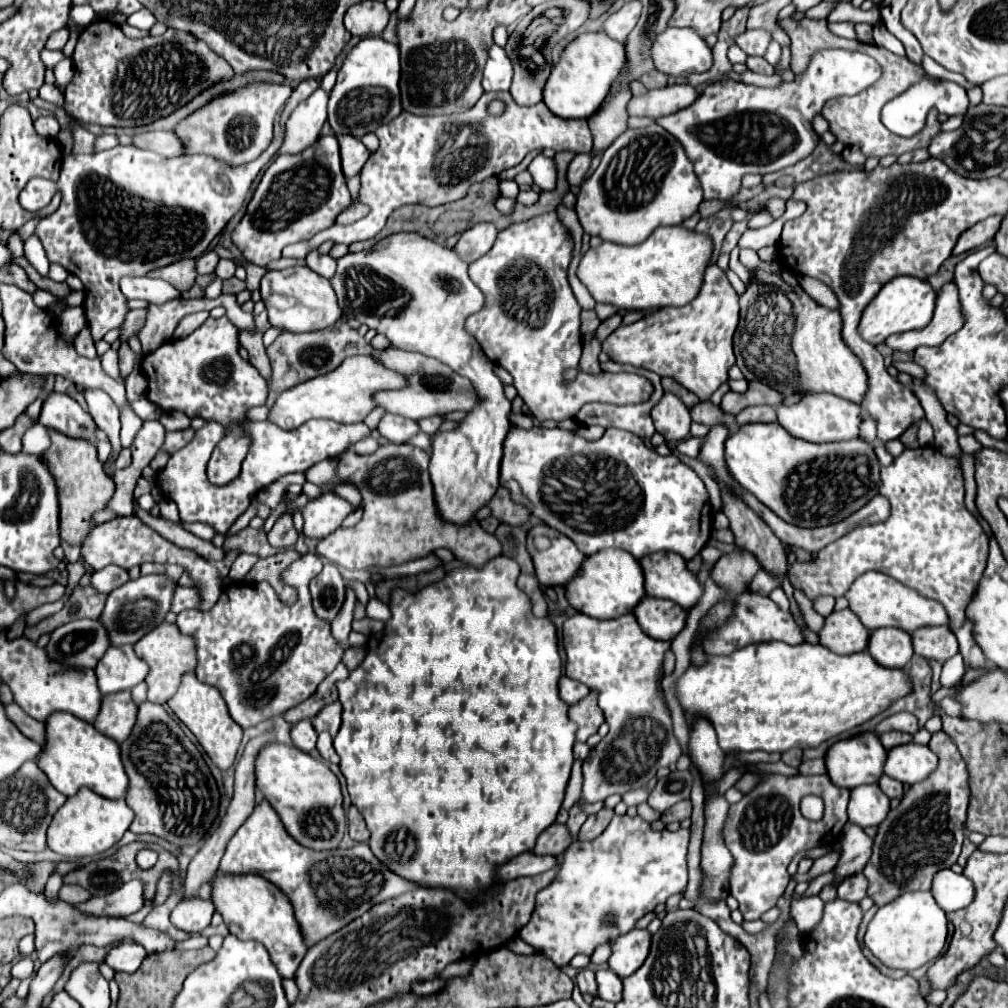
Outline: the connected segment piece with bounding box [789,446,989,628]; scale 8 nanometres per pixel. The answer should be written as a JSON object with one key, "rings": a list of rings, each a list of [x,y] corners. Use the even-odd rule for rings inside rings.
{"rings":[[[935,446],[903,450],[889,466],[881,468],[879,494],[889,500],[891,516],[879,524],[859,526],[827,544],[811,564],[795,562],[789,568],[793,588],[803,590],[811,600],[823,594],[839,598],[861,574],[877,570],[941,602],[953,618],[951,628],[961,626],[969,598],[987,566],[989,540],[963,504],[963,476],[957,474],[957,466]]]}

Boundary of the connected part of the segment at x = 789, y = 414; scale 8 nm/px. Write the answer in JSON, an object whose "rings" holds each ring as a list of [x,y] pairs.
{"rings":[[[805,394],[797,404],[777,406],[779,424],[793,436],[809,442],[835,442],[859,438],[859,424],[863,422],[863,410],[859,404],[839,398],[835,394]]]}

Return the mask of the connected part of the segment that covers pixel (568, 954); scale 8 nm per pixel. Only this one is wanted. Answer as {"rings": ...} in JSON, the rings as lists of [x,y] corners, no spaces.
{"rings":[[[613,816],[607,830],[591,840],[579,842],[575,840],[561,856],[561,870],[555,880],[537,894],[535,912],[525,928],[521,928],[519,936],[539,948],[547,958],[551,958],[559,968],[569,964],[575,954],[591,954],[593,948],[601,942],[611,942],[619,934],[625,934],[635,928],[635,922],[651,912],[657,904],[663,904],[669,896],[681,894],[687,886],[687,846],[689,846],[691,830],[681,828],[677,832],[669,832],[667,828],[661,832],[651,830],[651,826],[639,816]]]}

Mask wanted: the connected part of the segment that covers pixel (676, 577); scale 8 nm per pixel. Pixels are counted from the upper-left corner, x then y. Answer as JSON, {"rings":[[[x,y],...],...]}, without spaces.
{"rings":[[[657,552],[639,560],[645,572],[647,596],[673,600],[687,610],[703,596],[703,584],[697,572],[687,568],[685,558],[675,552]]]}

